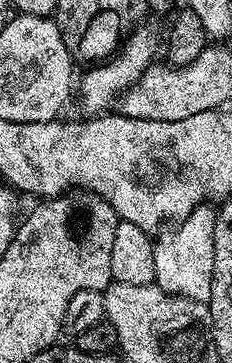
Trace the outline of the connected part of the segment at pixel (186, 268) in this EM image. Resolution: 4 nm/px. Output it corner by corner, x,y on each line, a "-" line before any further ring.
204,203
174,227
158,234
154,242
154,284
159,285
166,293
171,293
174,297
188,297
194,301
210,302
215,254
213,251
215,215
216,210
210,204

